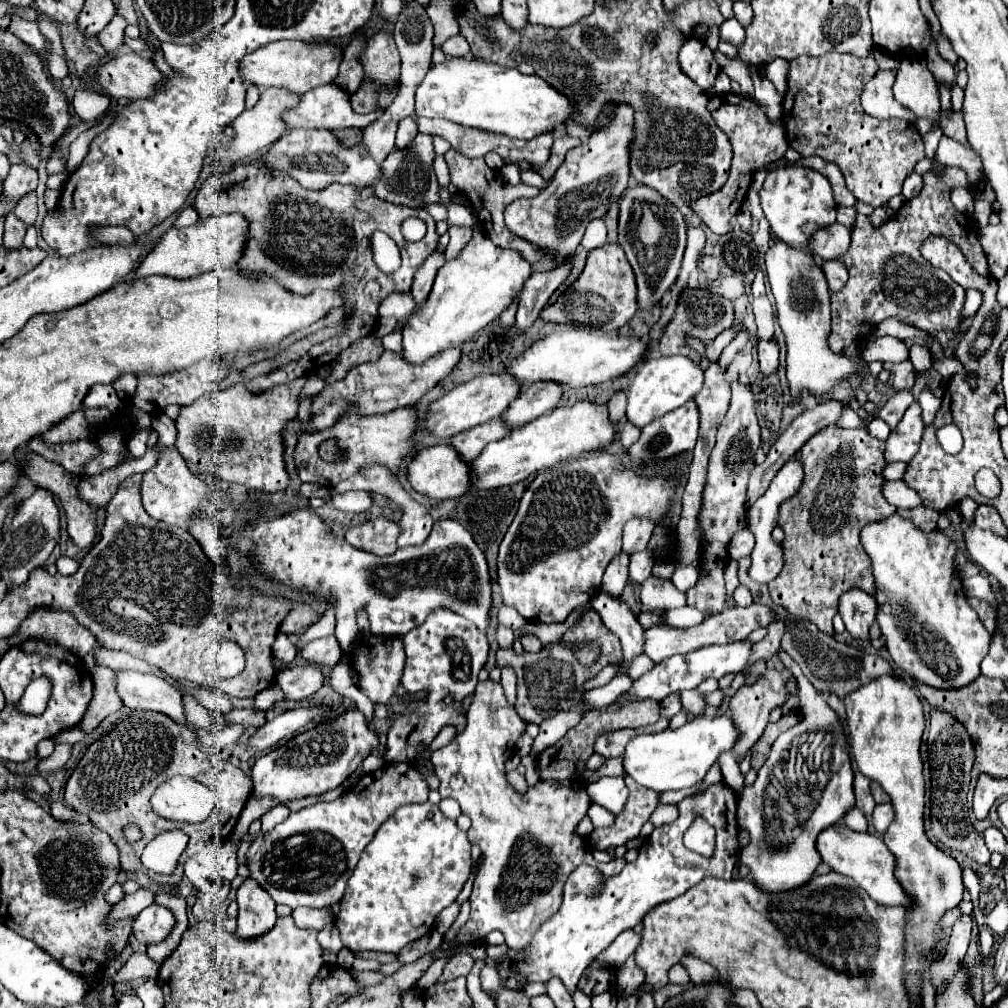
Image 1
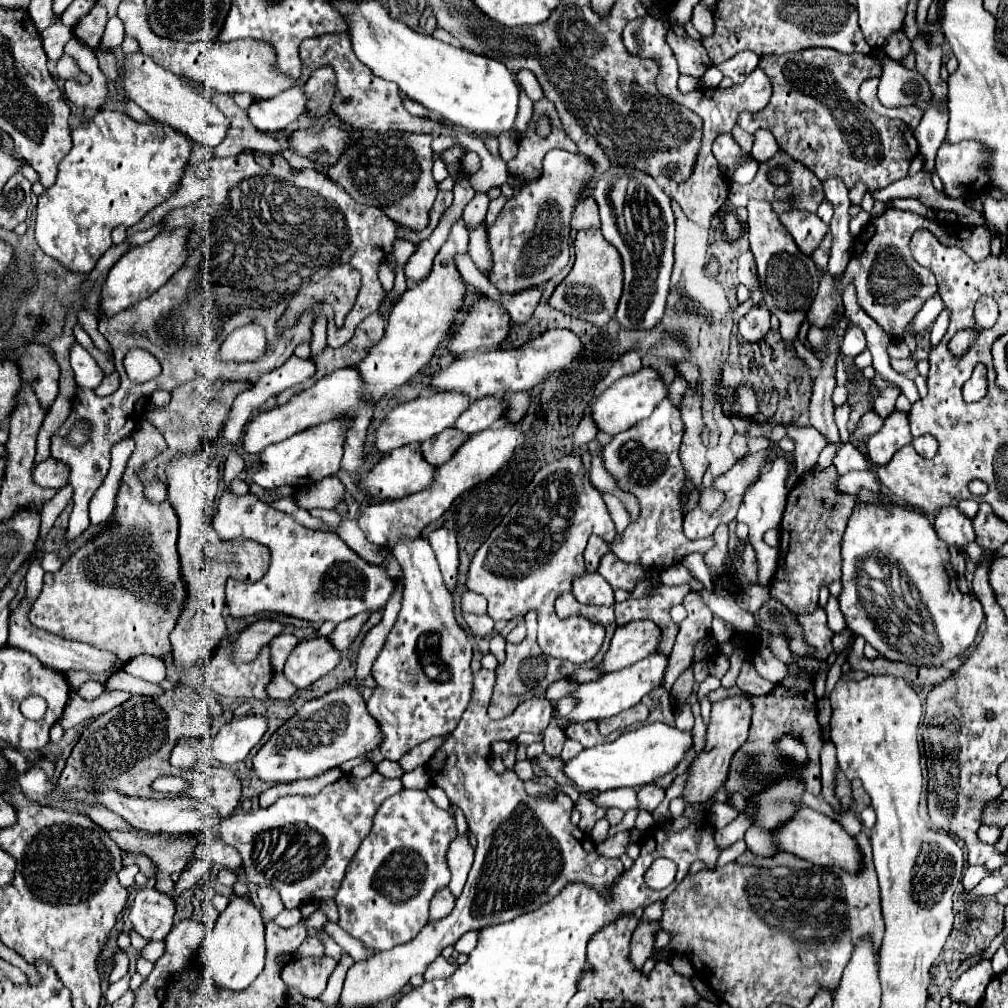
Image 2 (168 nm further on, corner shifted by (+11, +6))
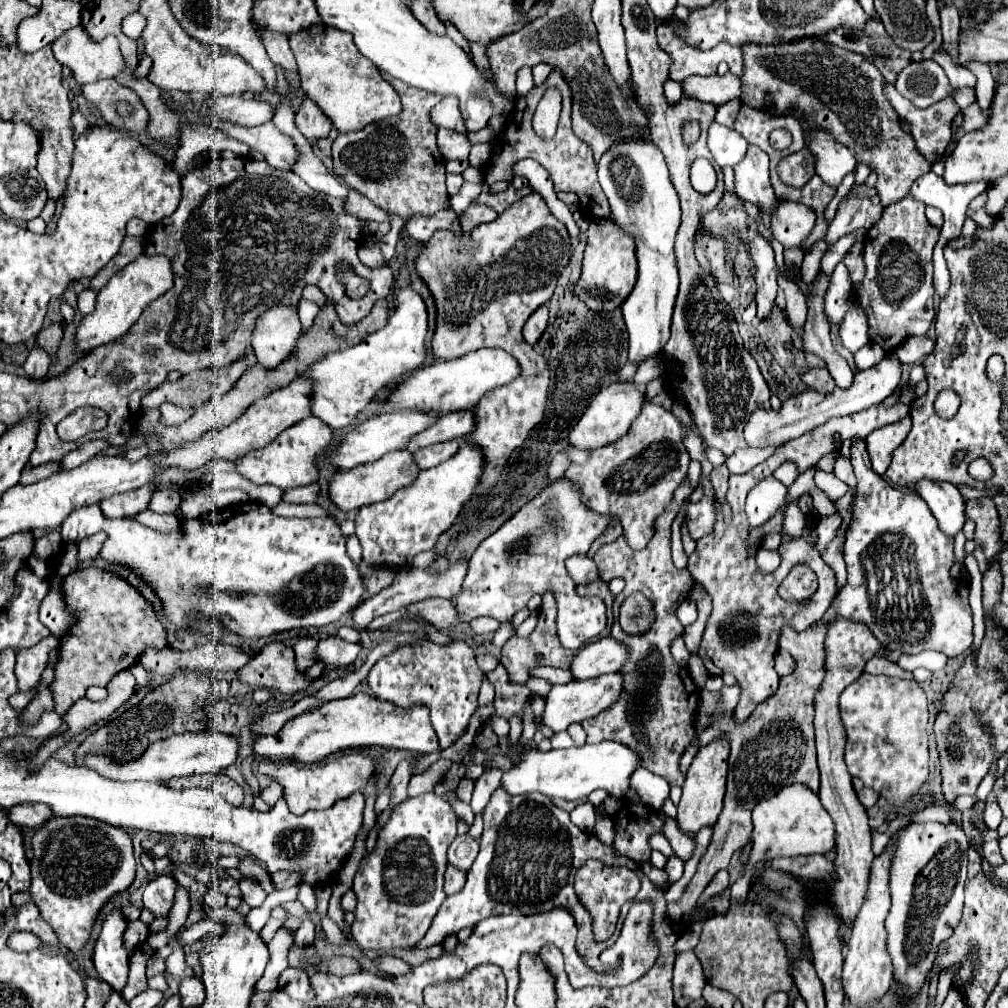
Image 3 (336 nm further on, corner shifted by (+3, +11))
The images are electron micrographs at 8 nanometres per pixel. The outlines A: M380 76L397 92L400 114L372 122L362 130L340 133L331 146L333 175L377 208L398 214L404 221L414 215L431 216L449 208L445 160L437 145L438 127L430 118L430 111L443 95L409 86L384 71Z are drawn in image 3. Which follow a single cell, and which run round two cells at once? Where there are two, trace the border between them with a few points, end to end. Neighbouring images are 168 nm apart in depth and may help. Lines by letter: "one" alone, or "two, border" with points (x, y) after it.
A: one

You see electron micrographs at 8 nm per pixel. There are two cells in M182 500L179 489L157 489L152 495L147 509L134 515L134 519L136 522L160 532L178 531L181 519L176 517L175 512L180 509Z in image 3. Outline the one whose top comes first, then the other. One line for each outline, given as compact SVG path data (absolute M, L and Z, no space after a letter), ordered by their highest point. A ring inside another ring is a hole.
M157 489L152 495L147 509L150 509L157 514L175 514L175 512L180 509L182 500L183 497L181 497L179 489Z
M150 509L143 510L143 512L134 515L134 519L148 528L164 533L178 531L181 521L175 514L157 514Z

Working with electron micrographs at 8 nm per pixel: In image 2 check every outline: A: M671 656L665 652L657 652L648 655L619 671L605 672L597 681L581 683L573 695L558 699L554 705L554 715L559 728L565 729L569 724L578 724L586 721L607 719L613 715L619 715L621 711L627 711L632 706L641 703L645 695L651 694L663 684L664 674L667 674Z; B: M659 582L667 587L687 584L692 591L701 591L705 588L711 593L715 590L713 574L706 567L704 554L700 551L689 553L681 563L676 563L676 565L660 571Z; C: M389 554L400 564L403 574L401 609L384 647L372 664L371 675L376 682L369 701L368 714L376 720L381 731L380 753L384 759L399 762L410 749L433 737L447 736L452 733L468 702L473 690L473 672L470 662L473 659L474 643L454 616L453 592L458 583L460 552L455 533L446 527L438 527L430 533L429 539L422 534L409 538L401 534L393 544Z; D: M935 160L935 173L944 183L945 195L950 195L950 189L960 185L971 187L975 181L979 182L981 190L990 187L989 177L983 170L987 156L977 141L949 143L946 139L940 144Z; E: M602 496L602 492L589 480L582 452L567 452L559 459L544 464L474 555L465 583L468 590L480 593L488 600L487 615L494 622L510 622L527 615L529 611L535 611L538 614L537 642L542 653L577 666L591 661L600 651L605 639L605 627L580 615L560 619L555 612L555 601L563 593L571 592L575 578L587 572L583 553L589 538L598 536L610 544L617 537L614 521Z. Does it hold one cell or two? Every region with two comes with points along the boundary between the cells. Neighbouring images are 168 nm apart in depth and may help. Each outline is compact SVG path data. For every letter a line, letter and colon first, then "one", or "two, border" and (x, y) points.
A: two, border (572, 695), (576, 700), (575, 706), (566, 715), (556, 718)
B: two, border (681, 562), (693, 575), (704, 587)
C: two, border (429, 539), (428, 541), (436, 559), (442, 582), (449, 592)
D: one
E: one

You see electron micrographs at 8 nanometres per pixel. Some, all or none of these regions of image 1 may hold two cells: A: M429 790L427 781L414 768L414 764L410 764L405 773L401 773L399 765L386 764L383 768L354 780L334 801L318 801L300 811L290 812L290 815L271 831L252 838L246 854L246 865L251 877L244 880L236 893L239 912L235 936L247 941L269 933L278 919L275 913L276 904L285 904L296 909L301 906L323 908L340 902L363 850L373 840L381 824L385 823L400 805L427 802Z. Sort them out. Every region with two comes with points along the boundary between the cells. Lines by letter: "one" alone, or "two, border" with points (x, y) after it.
A: two, border (250, 878), (264, 890), (276, 903)

